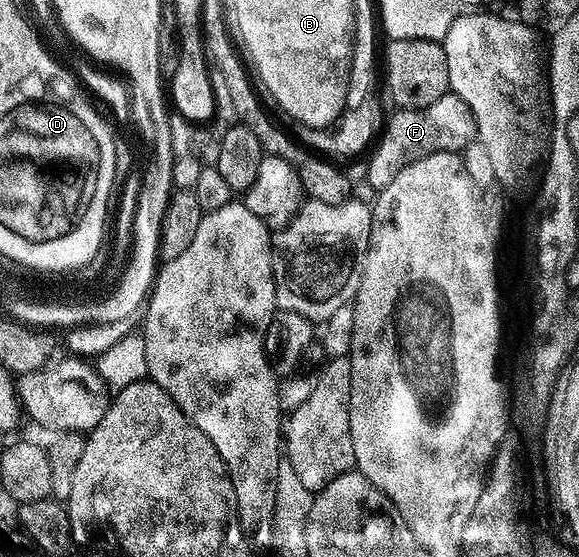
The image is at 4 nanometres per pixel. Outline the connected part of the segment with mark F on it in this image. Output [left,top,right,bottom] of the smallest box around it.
[366,91,477,189]

